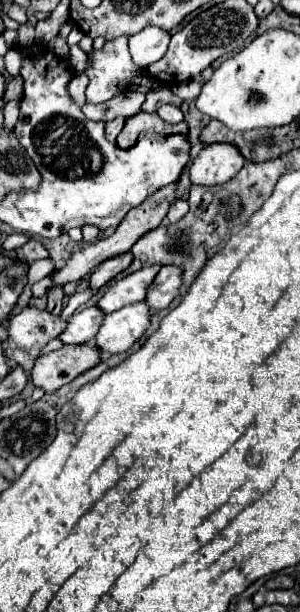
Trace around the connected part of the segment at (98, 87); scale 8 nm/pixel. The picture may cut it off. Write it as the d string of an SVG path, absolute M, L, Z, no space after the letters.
M128 36L108 40L102 50L88 52L86 76L90 84L86 88L86 102L100 104L112 96L126 92L136 76L146 74L146 68L136 68L128 52Z

